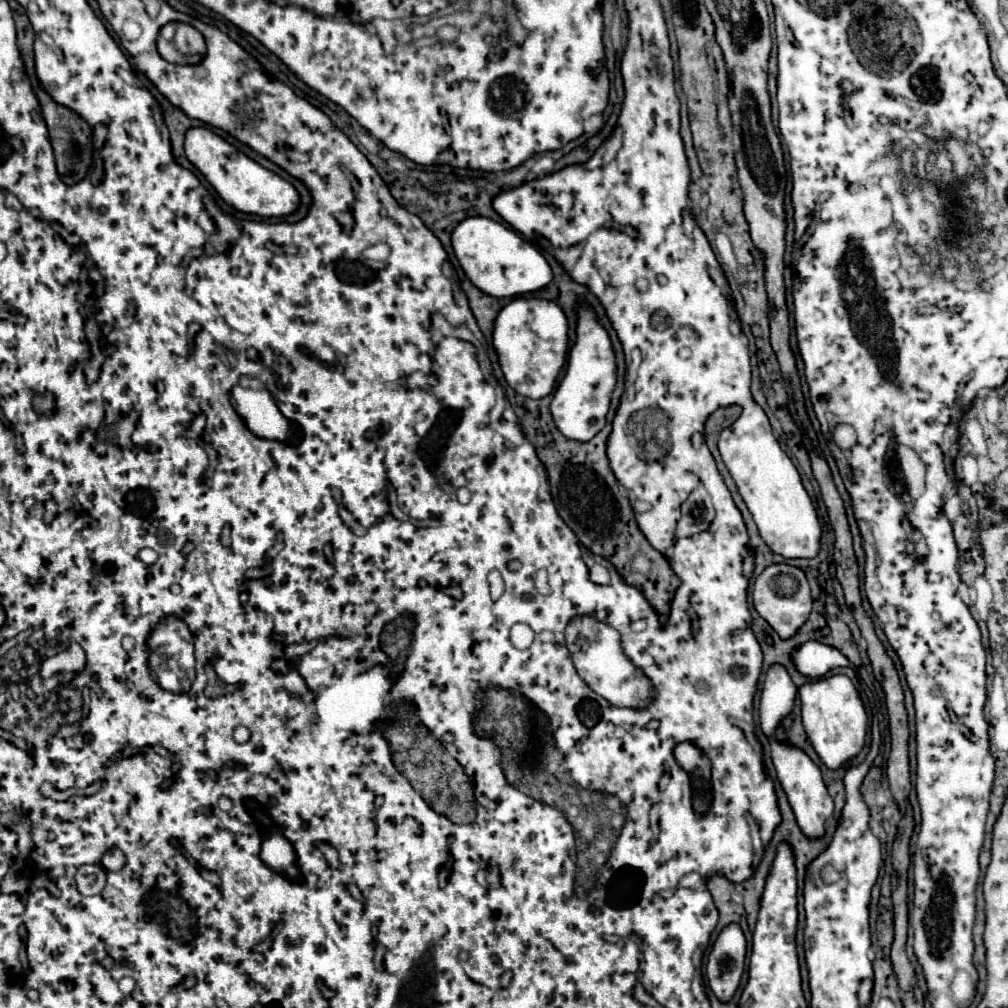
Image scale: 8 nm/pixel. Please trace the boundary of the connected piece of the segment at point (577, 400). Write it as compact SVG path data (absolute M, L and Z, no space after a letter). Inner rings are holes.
M582 305L578 309L576 343L568 353L568 369L552 399L552 417L556 427L570 439L590 441L590 437L604 427L606 413L610 405L610 393L616 385L616 359L608 333L598 325L596 315L590 307Z

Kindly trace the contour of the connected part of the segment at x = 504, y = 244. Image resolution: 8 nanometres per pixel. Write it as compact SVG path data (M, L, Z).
M468 217L452 233L452 247L468 279L492 297L514 297L538 291L552 279L548 261L514 229L486 217Z

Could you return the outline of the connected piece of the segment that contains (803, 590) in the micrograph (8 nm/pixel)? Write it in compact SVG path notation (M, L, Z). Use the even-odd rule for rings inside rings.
M770 565L764 569L764 573L756 579L754 583L754 591L752 591L752 599L754 599L754 607L756 611L770 623L770 627L784 639L792 637L796 633L798 627L804 625L810 609L812 609L813 600L810 597L810 587L808 587L808 581L804 577L804 571L798 569L798 567L790 567L790 565ZM780 573L786 573L786 575L792 575L796 581L798 581L798 591L792 593L792 595L778 595L774 591L774 577L780 575Z

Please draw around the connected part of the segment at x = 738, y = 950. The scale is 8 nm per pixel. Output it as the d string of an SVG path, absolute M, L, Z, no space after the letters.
M732 923L716 939L708 957L708 983L720 1001L728 1001L742 977L746 959L746 939L742 929Z

